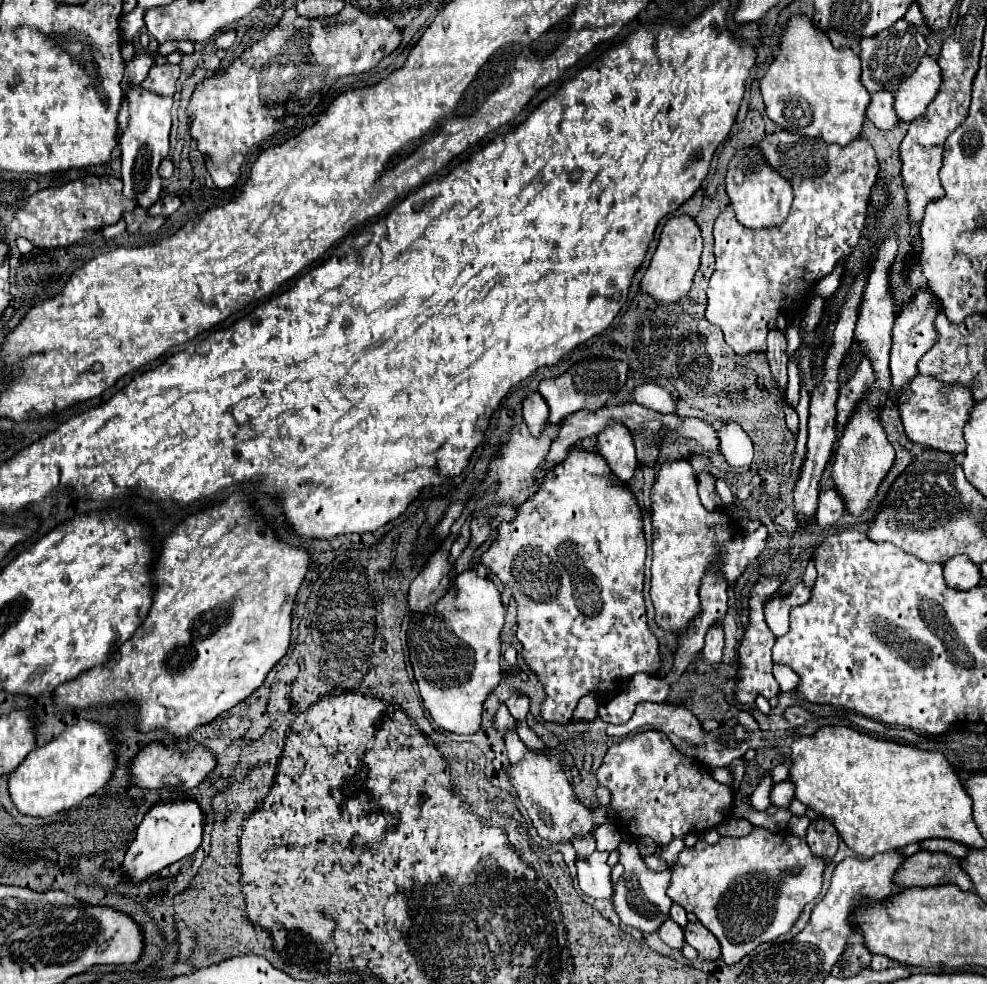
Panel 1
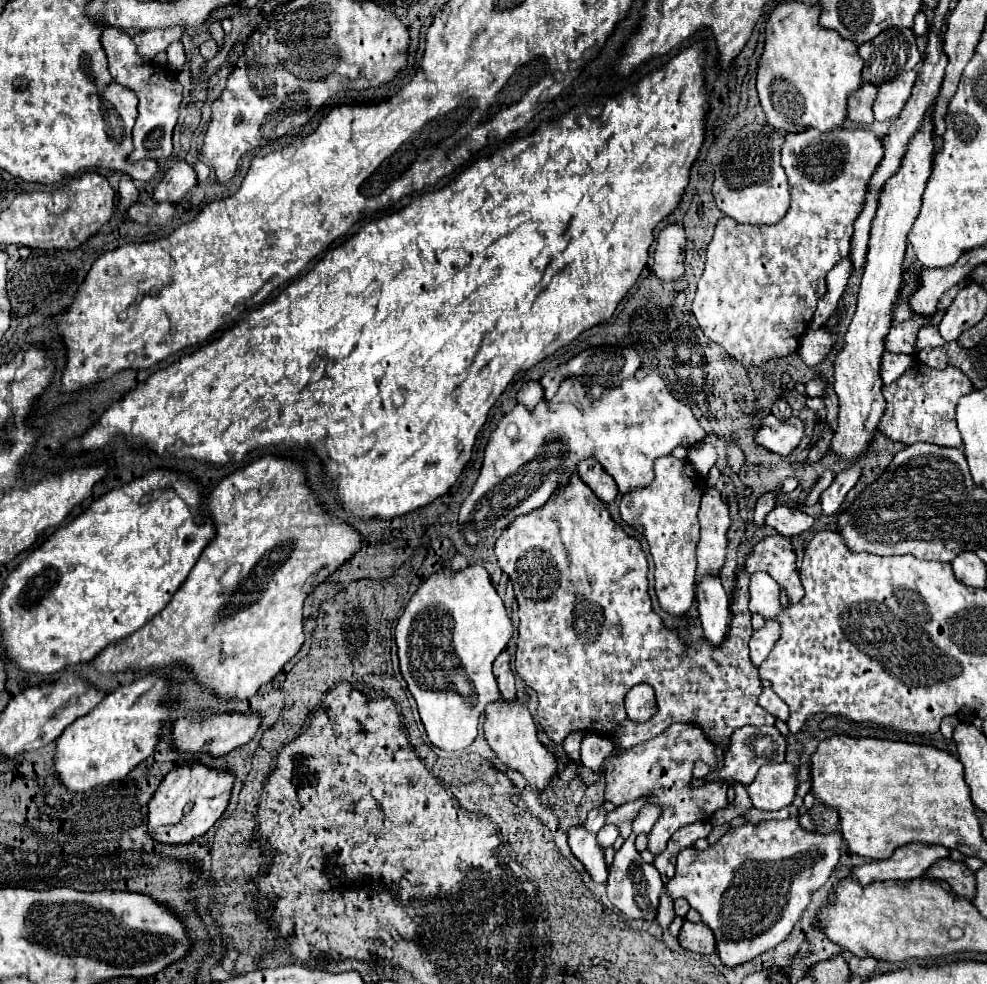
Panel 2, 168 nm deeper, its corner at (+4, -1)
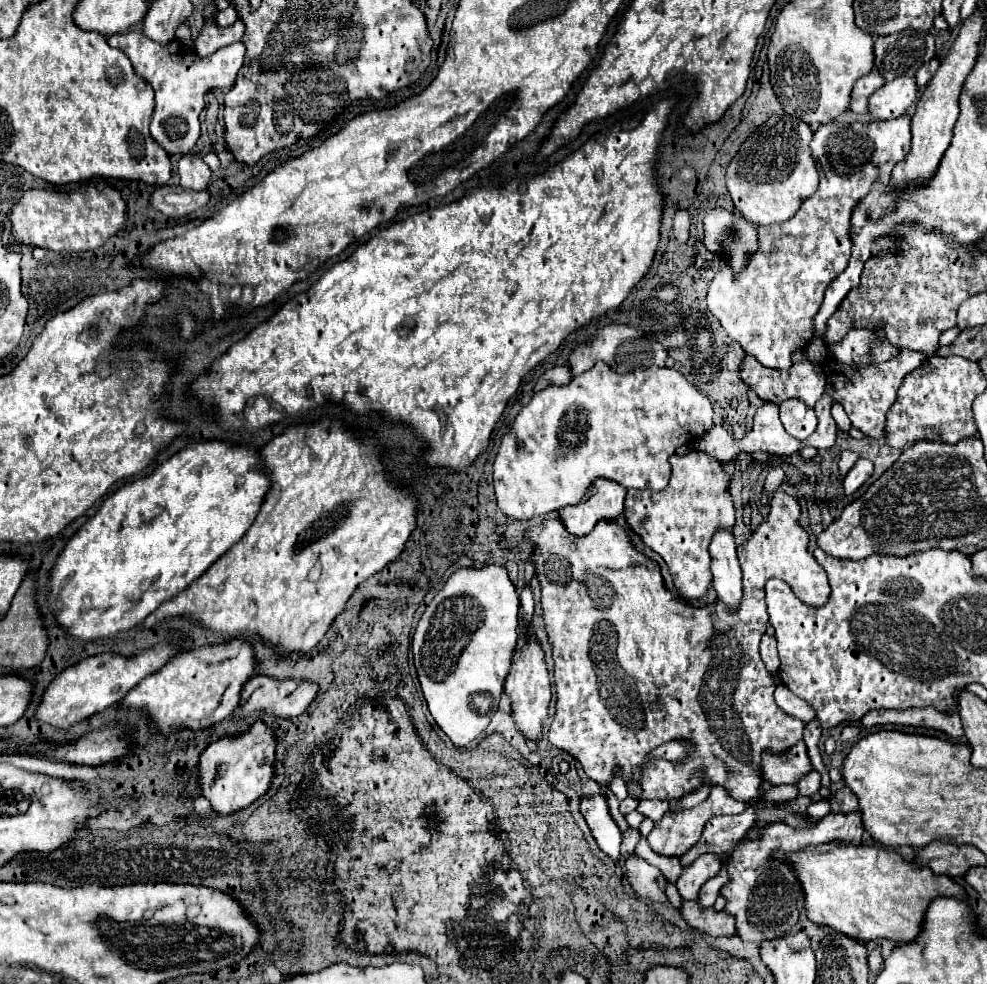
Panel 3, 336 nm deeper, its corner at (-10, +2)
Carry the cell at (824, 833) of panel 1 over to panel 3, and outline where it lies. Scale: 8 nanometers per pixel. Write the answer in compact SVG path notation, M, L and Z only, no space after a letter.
M840 788L840 790L836 790L836 792L828 798L828 802L830 802L832 812L848 814L848 812L858 810L858 800L856 800L854 794L850 794L848 788Z

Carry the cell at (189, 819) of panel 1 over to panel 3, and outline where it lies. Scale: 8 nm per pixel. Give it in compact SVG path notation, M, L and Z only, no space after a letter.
M256 722L244 736L222 738L212 742L198 762L198 786L200 794L210 802L212 810L220 816L234 814L248 808L254 800L266 794L272 774L274 774L274 734L262 722Z

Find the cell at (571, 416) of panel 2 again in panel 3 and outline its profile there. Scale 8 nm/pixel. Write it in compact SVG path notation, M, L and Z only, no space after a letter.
M598 362L566 386L548 386L536 392L530 404L518 412L494 460L496 504L508 518L530 520L580 502L586 488L600 476L616 480L624 488L664 490L670 480L668 458L690 436L702 438L714 428L712 414L710 400L672 368L646 368L622 376Z

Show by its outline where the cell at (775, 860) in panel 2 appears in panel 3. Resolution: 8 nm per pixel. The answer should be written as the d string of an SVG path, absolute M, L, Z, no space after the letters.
M830 812L822 820L814 822L808 828L792 828L786 822L770 822L758 830L758 838L744 838L734 854L726 860L726 872L728 882L722 886L720 896L726 898L724 912L732 914L736 918L736 932L742 938L744 944L762 944L764 940L780 938L782 934L788 934L800 918L800 912L804 910L804 894L802 884L798 882L798 876L794 874L794 868L790 862L774 858L774 852L798 852L806 846L820 846L826 842L850 842L860 844L862 842L862 816L860 812L850 814L836 814Z

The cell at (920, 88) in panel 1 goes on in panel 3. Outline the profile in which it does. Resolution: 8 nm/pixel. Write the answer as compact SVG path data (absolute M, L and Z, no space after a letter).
M914 76L894 78L870 96L870 114L880 120L898 118L908 112L908 108L918 100L918 96L920 88Z

